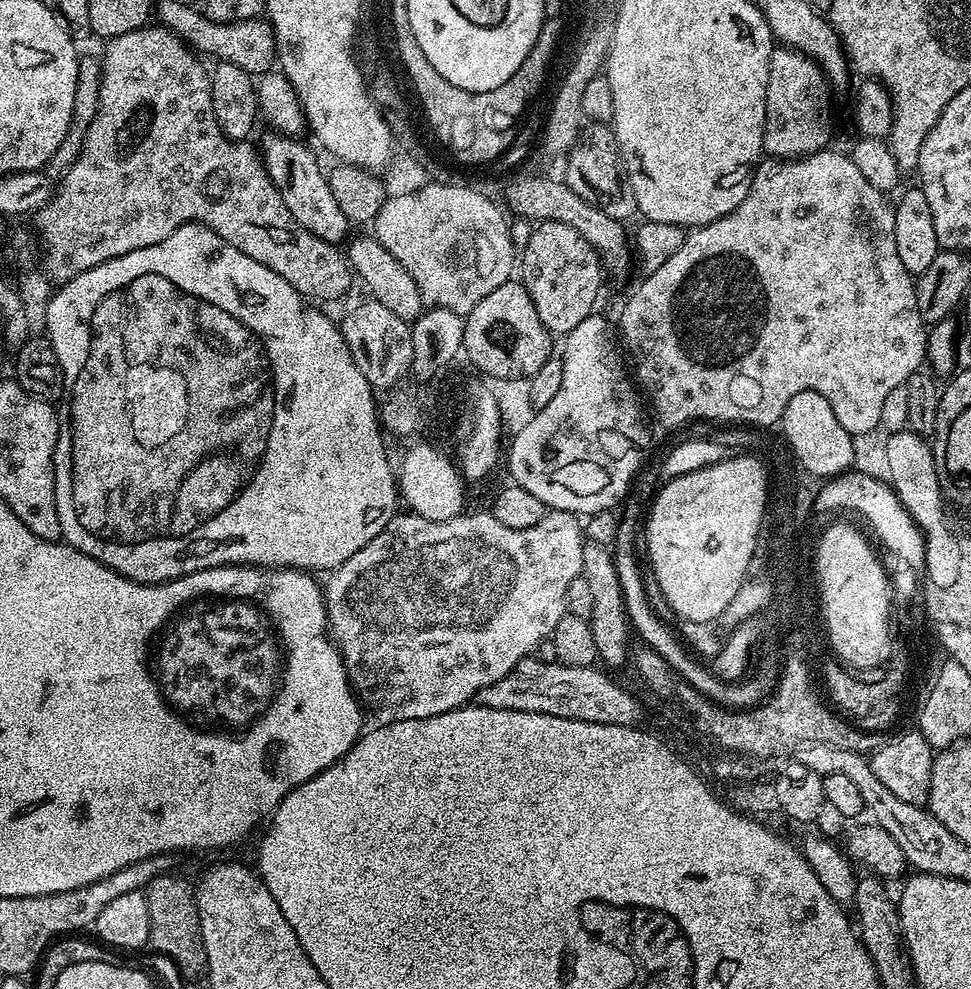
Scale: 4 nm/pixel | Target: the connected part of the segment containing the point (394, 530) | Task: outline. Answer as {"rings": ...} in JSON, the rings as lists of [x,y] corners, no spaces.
{"rings":[[[550,510],[542,518],[542,522],[538,522],[538,526],[530,526],[530,530],[510,530],[510,526],[502,526],[502,522],[498,522],[498,518],[487,511],[476,512],[473,516],[461,514],[449,520],[427,520],[415,514],[407,515],[393,516],[380,533],[370,538],[370,542],[366,542],[362,550],[358,550],[358,554],[346,558],[346,562],[331,569],[327,577],[328,585],[325,583],[322,588],[324,609],[328,612],[328,631],[332,643],[344,660],[348,683],[370,716],[372,711],[372,716],[376,719],[373,721],[377,725],[430,718],[446,714],[455,708],[463,708],[475,701],[478,690],[486,690],[486,686],[498,682],[498,678],[506,678],[510,670],[533,655],[540,642],[551,637],[559,620],[566,613],[570,582],[574,582],[574,578],[582,574],[582,550],[586,537],[581,521],[576,521],[579,520],[577,513]]]}

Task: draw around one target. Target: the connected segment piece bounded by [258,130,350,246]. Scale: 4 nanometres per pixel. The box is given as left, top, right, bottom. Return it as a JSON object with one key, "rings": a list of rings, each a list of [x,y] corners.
{"rings":[[[275,130],[265,133],[258,143],[258,151],[270,182],[274,182],[278,194],[282,194],[282,202],[286,202],[286,210],[290,210],[292,217],[306,230],[310,230],[310,234],[331,244],[343,245],[349,239],[350,225],[346,214],[342,214],[338,207],[334,194],[330,194],[328,177],[325,169],[320,169],[315,154],[303,144],[303,139],[285,136],[283,132]]]}

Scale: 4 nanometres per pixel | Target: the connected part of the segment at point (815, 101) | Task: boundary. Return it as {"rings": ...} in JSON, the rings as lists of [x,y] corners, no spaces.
{"rings":[[[795,50],[773,51],[766,82],[765,153],[787,162],[825,151],[832,136],[831,91],[828,77],[809,56]]]}

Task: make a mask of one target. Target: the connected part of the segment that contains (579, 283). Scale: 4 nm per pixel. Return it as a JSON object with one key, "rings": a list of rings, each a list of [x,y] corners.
{"rings":[[[549,220],[537,223],[530,234],[530,242],[522,249],[522,259],[519,261],[518,268],[524,271],[522,283],[524,289],[530,294],[534,302],[534,310],[538,310],[538,318],[548,327],[553,334],[567,334],[578,326],[578,322],[585,320],[587,316],[593,315],[596,304],[596,295],[600,292],[600,272],[602,265],[600,255],[592,249],[590,242],[578,234],[570,226],[562,222],[550,222]]]}

